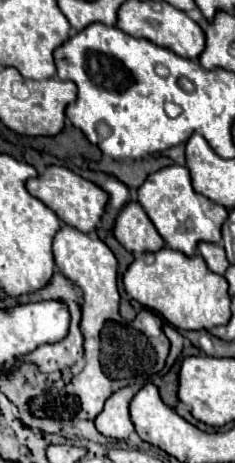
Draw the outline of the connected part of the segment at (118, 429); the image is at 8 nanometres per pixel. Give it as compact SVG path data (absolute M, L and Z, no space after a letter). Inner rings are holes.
M128 385L126 389L120 389L118 393L114 393L114 397L110 397L110 401L106 401L102 413L98 413L98 417L94 419L96 429L104 437L124 441L134 431L134 425L128 415L128 405L130 405L132 397L136 395L134 389L136 389L134 385Z

